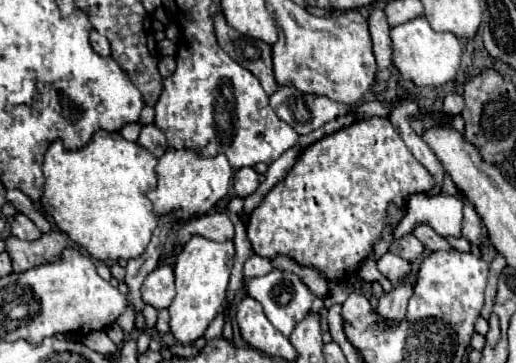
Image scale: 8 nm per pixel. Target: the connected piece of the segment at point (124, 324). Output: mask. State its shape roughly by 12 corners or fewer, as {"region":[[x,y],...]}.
{"region":[[135,308],[127,310],[117,318],[125,334],[135,332]]}

